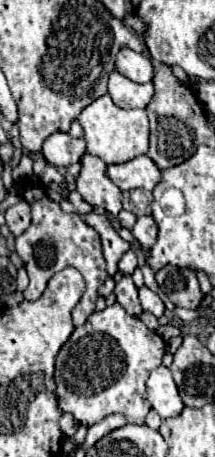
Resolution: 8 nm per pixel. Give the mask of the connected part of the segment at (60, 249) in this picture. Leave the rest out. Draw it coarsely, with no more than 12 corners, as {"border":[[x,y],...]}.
{"border":[[26,183],[32,223],[16,237],[38,299],[46,281],[76,267],[86,281],[74,326],[94,311],[108,277],[100,235]]}

